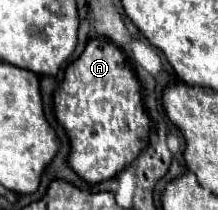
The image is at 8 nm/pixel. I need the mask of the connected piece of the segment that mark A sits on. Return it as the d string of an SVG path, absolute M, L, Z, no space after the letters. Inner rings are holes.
M91 40L85 52L69 64L63 84L53 94L53 108L57 122L65 128L71 140L67 164L81 180L91 186L115 178L117 172L127 168L149 142L149 116L141 102L139 82L125 60L125 54L109 40Z

